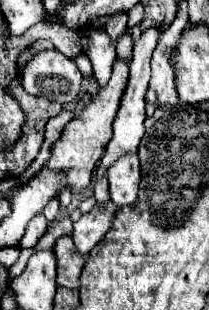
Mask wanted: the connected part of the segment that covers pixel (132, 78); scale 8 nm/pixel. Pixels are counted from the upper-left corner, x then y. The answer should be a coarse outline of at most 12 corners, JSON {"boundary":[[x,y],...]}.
{"boundary":[[159,32],[133,46],[129,82],[97,168],[95,198],[107,204],[107,170],[143,138],[149,60]]}

